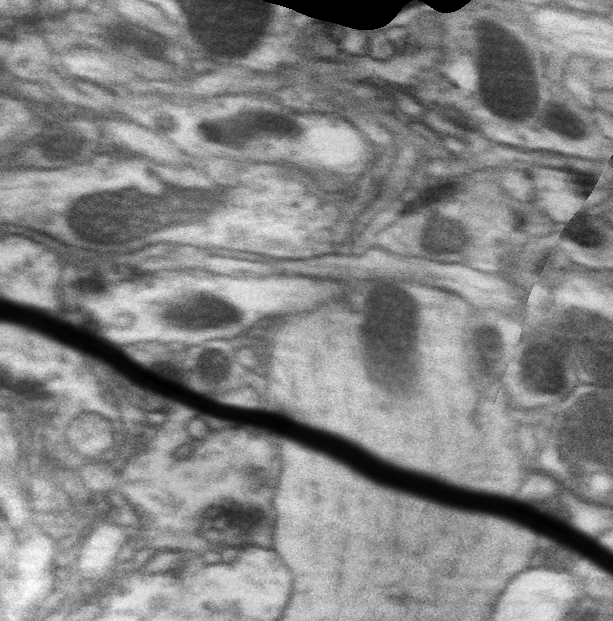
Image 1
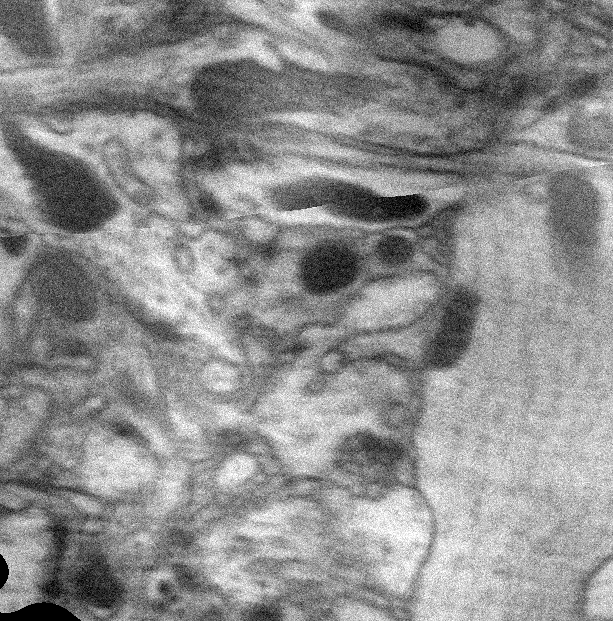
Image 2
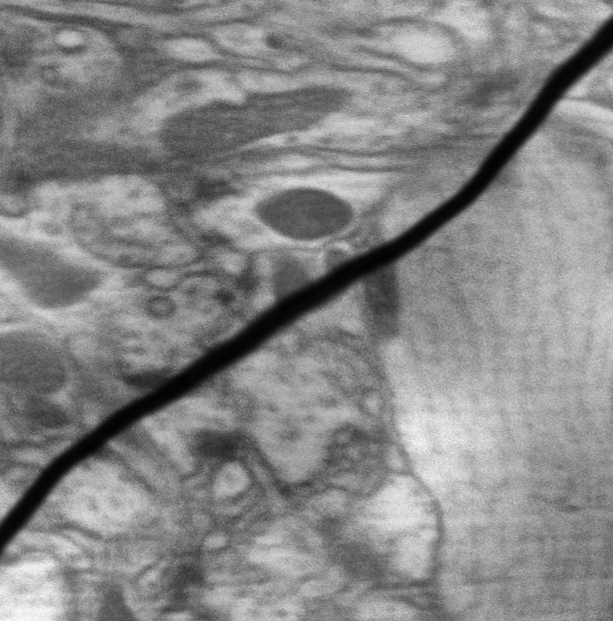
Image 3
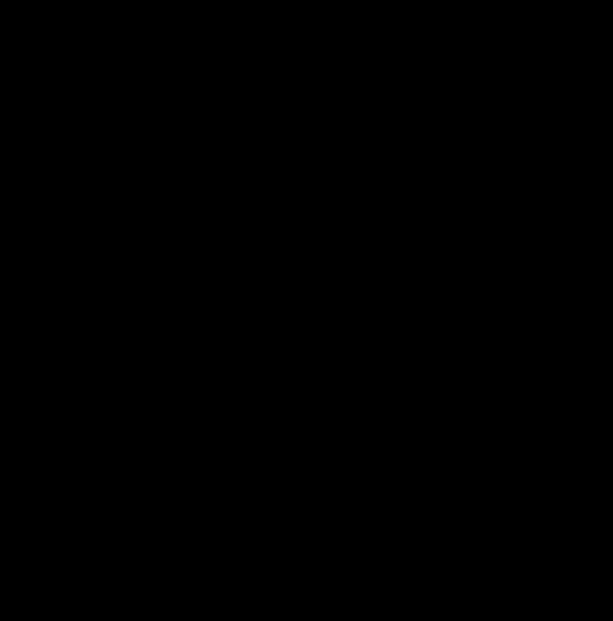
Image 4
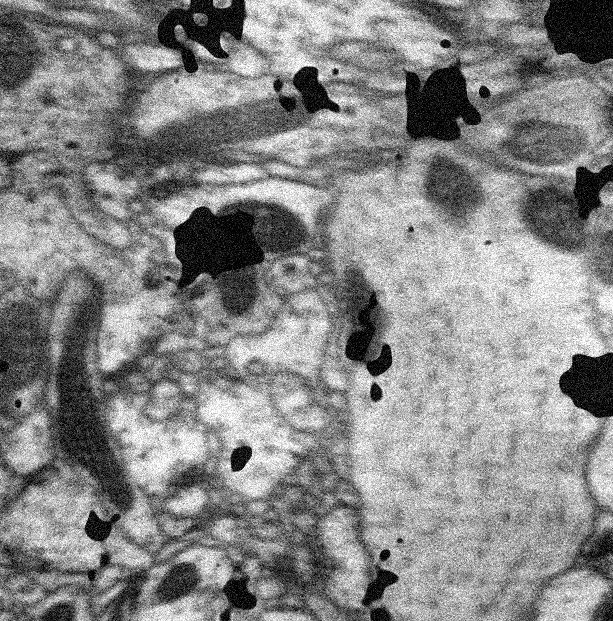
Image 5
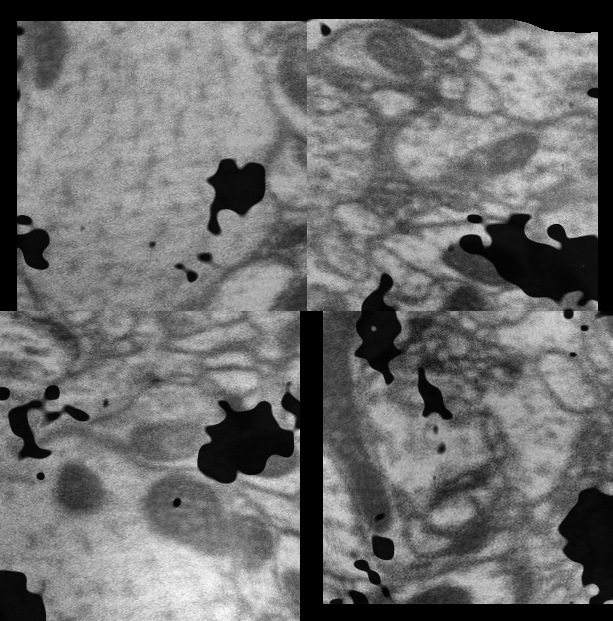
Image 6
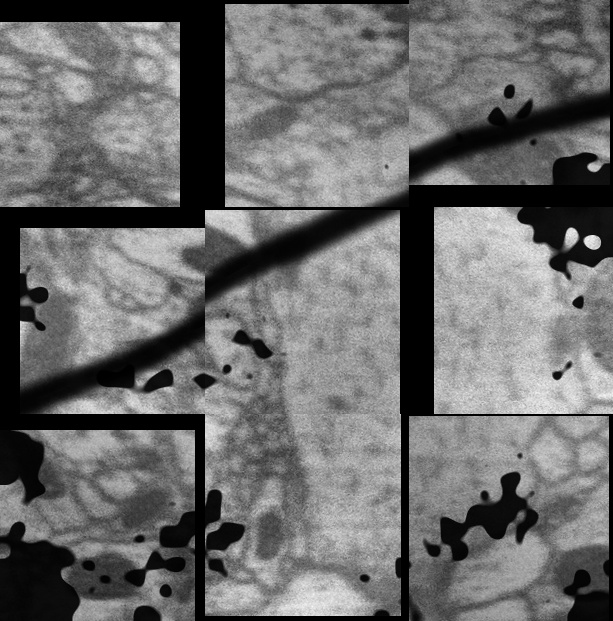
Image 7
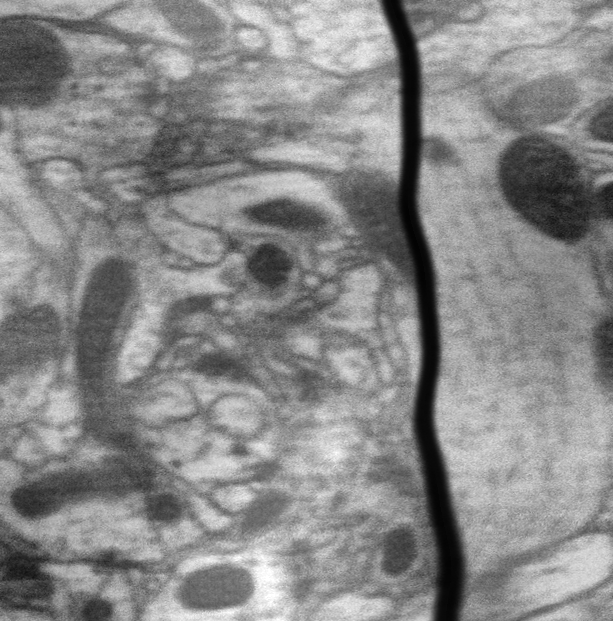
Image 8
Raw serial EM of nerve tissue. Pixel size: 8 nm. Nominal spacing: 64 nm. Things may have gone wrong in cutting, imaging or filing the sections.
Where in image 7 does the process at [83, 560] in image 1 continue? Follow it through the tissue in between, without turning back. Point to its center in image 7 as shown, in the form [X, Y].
[118, 485]

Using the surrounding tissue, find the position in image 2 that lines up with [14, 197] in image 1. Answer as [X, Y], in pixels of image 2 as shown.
[144, 72]

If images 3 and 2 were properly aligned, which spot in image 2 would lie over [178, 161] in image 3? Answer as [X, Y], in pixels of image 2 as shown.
[201, 113]

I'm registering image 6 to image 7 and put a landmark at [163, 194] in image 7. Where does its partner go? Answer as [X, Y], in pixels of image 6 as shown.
[462, 202]

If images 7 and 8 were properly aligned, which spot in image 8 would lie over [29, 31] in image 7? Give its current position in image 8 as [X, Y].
[130, 11]

